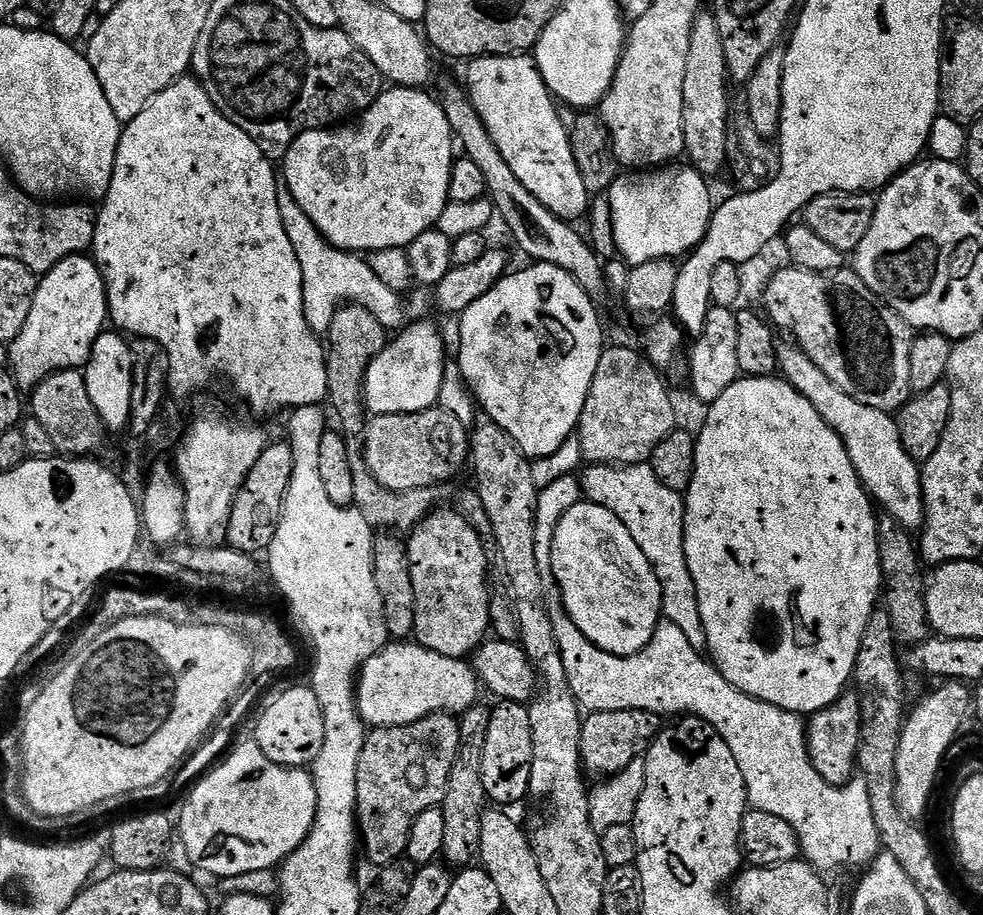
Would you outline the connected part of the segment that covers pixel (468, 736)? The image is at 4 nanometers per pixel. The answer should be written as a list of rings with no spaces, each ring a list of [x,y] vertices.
[[[473,706],[459,717],[460,749],[448,775],[446,798],[442,805],[446,818],[446,830],[442,834],[442,856],[456,870],[469,867],[479,857],[482,814],[490,804],[486,786],[482,782],[482,750],[486,746],[486,733],[490,731],[490,711],[487,707],[480,707]]]

